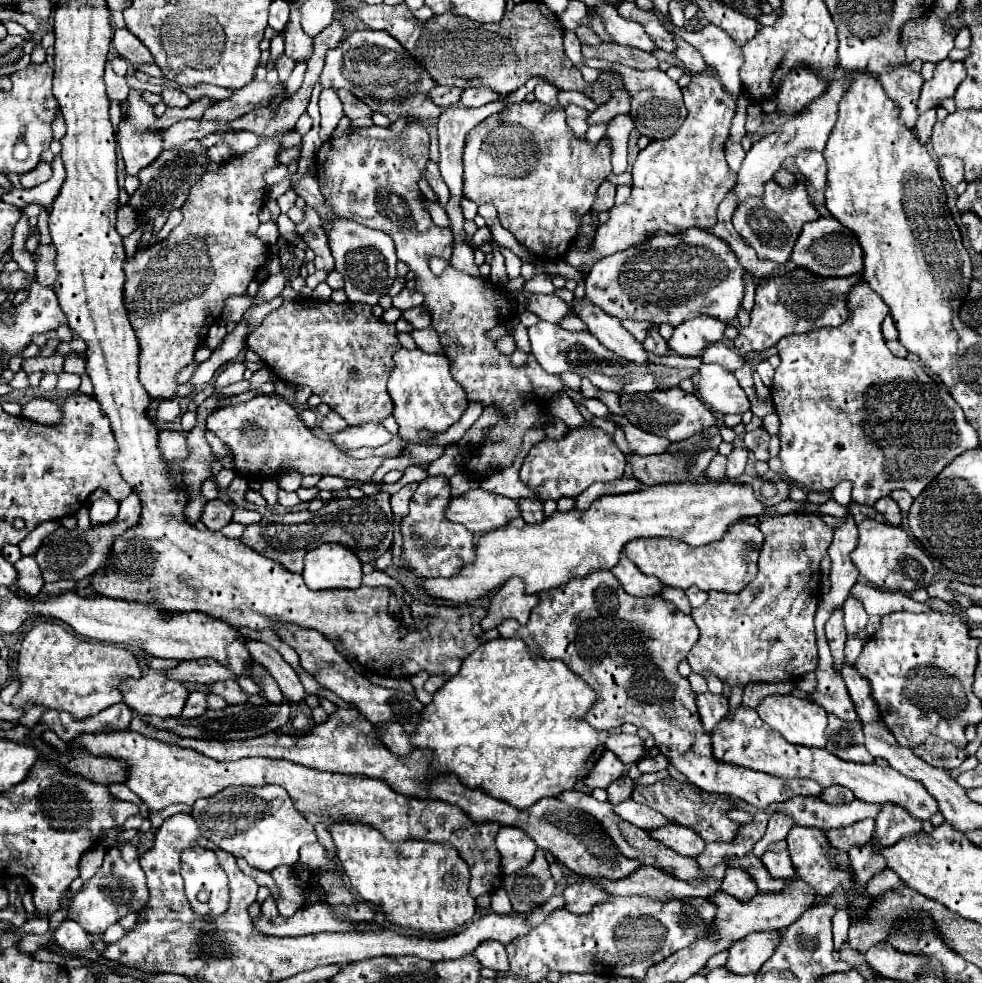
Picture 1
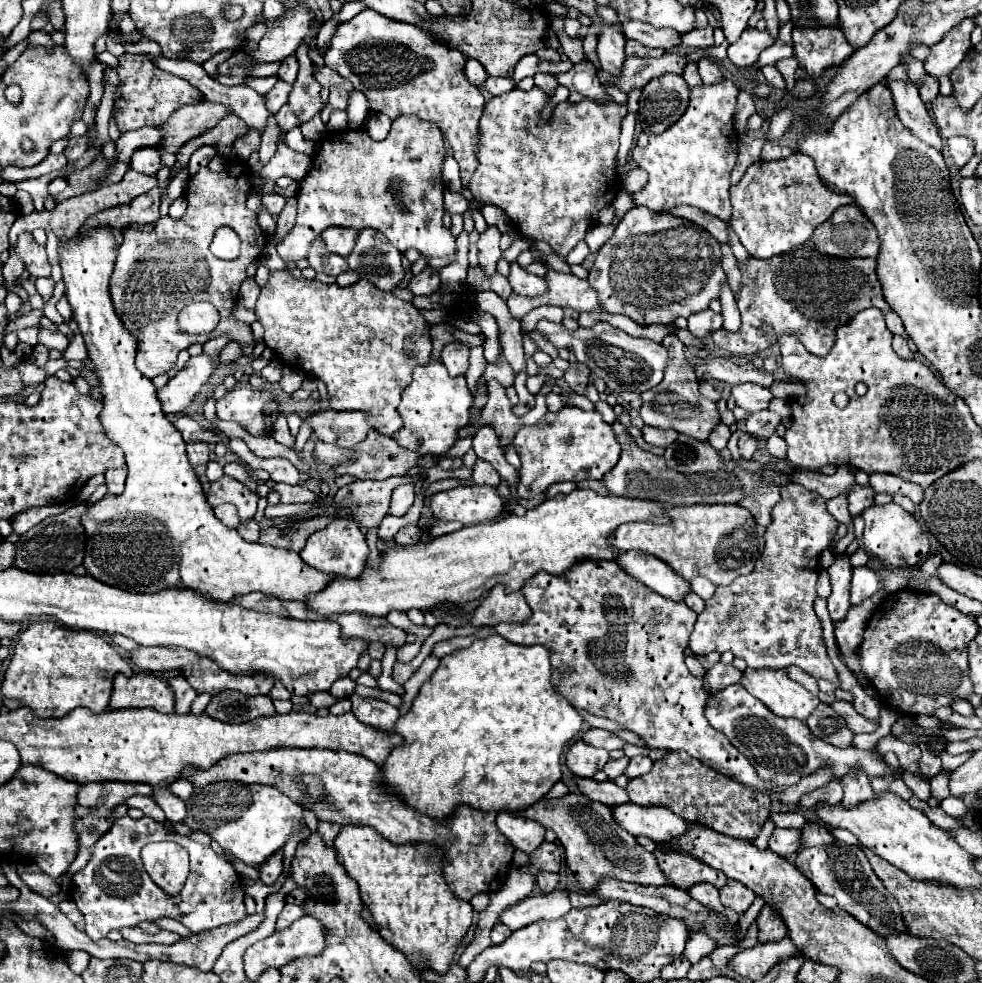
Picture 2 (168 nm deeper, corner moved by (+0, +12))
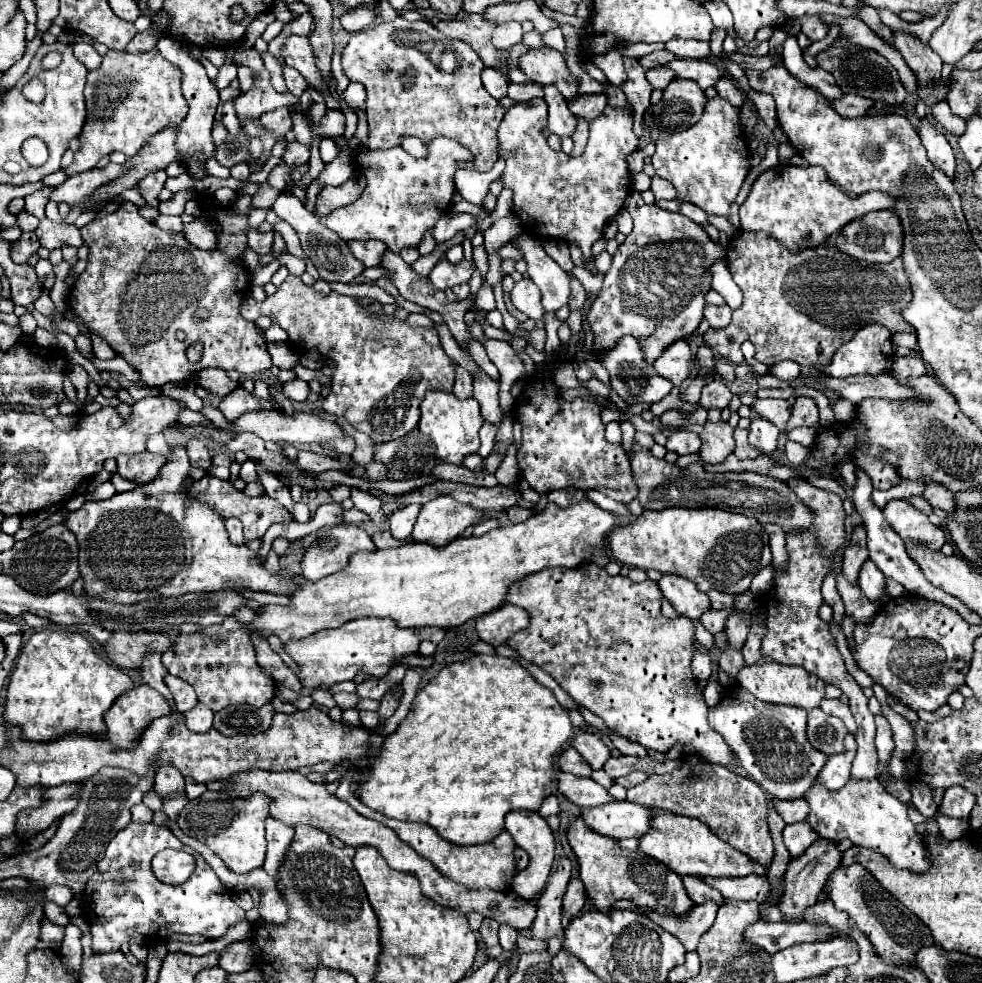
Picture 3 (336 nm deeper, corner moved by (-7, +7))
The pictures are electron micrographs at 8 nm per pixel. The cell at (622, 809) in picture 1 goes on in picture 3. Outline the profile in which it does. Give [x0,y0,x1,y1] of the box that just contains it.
[559,773,615,807]

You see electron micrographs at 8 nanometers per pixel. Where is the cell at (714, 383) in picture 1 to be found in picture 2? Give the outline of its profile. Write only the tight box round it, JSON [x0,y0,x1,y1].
[730,384,774,414]

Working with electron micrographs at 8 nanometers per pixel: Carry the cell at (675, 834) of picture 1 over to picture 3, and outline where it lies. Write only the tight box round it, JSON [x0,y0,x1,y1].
[581,801,653,839]

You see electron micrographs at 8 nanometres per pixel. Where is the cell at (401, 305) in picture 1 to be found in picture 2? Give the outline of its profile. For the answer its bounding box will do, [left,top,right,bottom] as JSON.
[408,268,440,296]

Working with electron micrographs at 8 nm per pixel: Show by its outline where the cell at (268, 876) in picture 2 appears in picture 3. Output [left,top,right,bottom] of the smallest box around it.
[263,817,293,881]

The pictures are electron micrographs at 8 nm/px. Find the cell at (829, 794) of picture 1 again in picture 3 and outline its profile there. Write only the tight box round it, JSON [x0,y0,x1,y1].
[773,799,809,823]

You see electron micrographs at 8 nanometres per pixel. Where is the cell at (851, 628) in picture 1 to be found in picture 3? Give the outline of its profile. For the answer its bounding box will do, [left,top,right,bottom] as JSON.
[857,561,889,603]

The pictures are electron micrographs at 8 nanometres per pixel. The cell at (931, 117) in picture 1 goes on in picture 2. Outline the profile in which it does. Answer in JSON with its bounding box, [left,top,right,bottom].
[918,74,938,104]

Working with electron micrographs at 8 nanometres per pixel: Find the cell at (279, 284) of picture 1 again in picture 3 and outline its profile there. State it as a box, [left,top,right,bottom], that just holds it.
[317,137,473,251]

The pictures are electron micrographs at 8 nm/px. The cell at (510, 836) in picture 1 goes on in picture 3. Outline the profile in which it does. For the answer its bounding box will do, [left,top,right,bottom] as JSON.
[505,811,555,901]

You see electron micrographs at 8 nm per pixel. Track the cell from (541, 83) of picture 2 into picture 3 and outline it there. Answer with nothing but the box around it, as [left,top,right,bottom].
[543,85,575,137]

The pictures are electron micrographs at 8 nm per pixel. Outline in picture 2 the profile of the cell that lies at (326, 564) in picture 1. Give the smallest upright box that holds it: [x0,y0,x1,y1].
[300,518,368,578]

